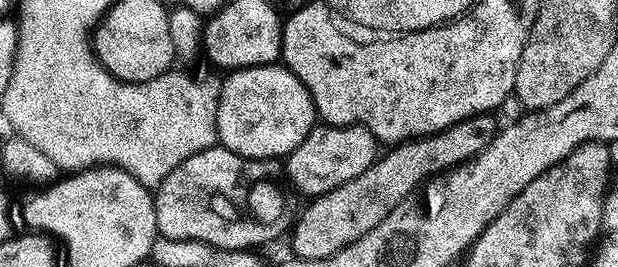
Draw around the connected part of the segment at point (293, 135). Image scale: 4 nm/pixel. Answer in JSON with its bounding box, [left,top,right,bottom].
[217,63,316,161]

